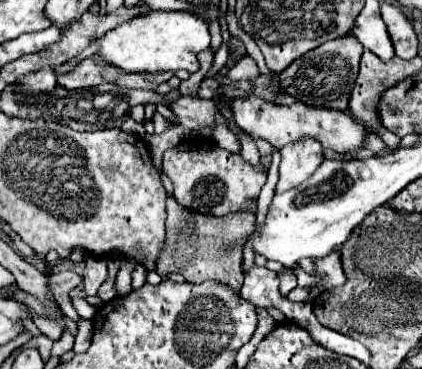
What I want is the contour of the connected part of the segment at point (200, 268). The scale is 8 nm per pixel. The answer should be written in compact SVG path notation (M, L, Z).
M174 197L166 199L168 219L166 219L166 239L164 239L164 251L160 251L160 259L156 259L156 273L160 277L166 277L170 273L180 273L188 283L204 283L204 281L220 281L228 285L232 291L240 291L244 275L240 271L242 263L242 249L236 247L232 253L222 255L220 247L226 243L232 243L236 239L244 239L252 229L256 215L250 215L246 211L230 213L224 217L212 217L188 211L180 207Z

